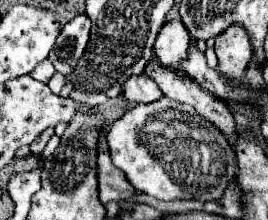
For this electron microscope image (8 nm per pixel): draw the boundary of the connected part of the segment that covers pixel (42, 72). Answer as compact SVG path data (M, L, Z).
M46 59L42 65L38 65L30 75L32 75L32 79L38 79L38 81L44 81L44 83L48 83L50 79L52 79L52 75L54 75L56 71L54 71L54 67L52 67L52 63Z

